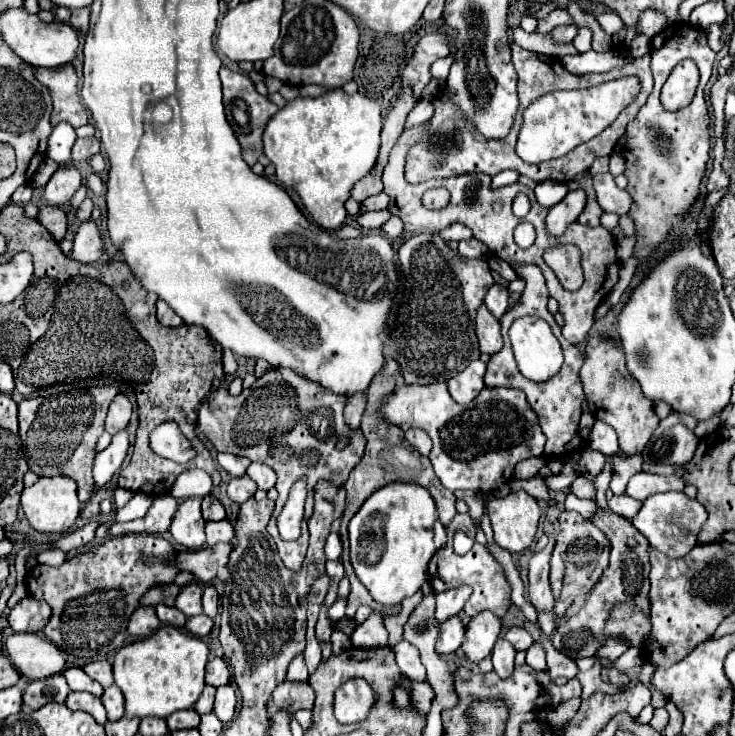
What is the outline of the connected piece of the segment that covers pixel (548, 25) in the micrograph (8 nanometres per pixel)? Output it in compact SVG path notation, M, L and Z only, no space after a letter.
M556 8L554 12L550 12L544 20L538 20L538 30L536 32L544 32L544 34L548 34L552 28L556 28L556 26L572 26L574 24L574 20L572 20L572 16L568 14L568 10L566 8Z

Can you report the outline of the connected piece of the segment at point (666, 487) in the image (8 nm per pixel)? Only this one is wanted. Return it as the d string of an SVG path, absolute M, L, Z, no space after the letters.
M640 472L634 478L630 478L626 494L636 500L646 500L652 494L658 492L670 492L670 490L684 490L684 482L678 476L654 476Z

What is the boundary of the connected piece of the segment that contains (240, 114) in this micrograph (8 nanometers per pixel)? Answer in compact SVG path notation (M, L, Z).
M220 68L220 80L222 80L222 92L224 92L224 106L226 106L226 118L242 146L242 158L248 166L254 166L258 156L262 154L262 132L266 122L276 114L278 106L272 104L266 96L260 96L252 84L252 80L244 74L232 72L228 68Z

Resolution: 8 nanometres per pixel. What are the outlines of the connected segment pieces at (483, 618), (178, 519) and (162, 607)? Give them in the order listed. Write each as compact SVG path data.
M480 612L480 616L474 616L466 626L466 640L462 644L466 658L470 662L480 662L486 658L498 640L500 628L500 618L492 612Z
M188 498L178 506L170 526L170 534L184 548L198 550L204 546L204 524L206 522L200 514L200 500Z
M158 604L156 606L156 612L158 612L158 618L160 618L162 624L172 624L176 628L184 628L186 616L178 608L170 608L166 604Z

